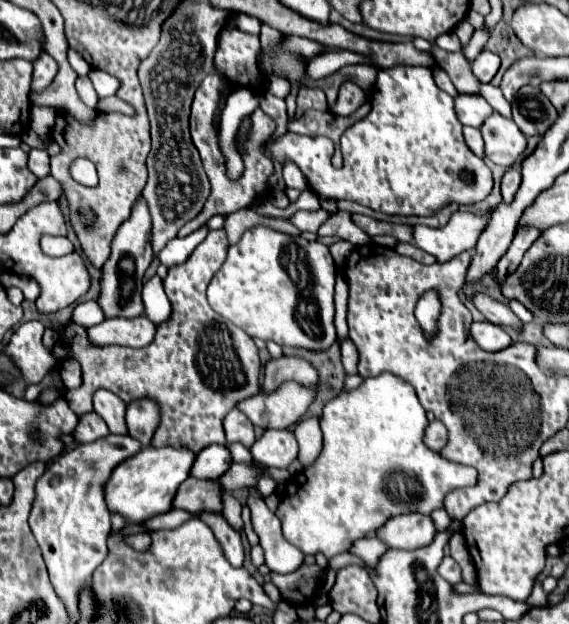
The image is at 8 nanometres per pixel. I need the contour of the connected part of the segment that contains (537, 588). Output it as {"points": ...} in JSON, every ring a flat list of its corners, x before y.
{"points":[[540,583,534,585,534,591,532,591,532,595,526,599,526,603,528,603,528,607,542,607,542,605,546,605,546,595,544,595]]}

